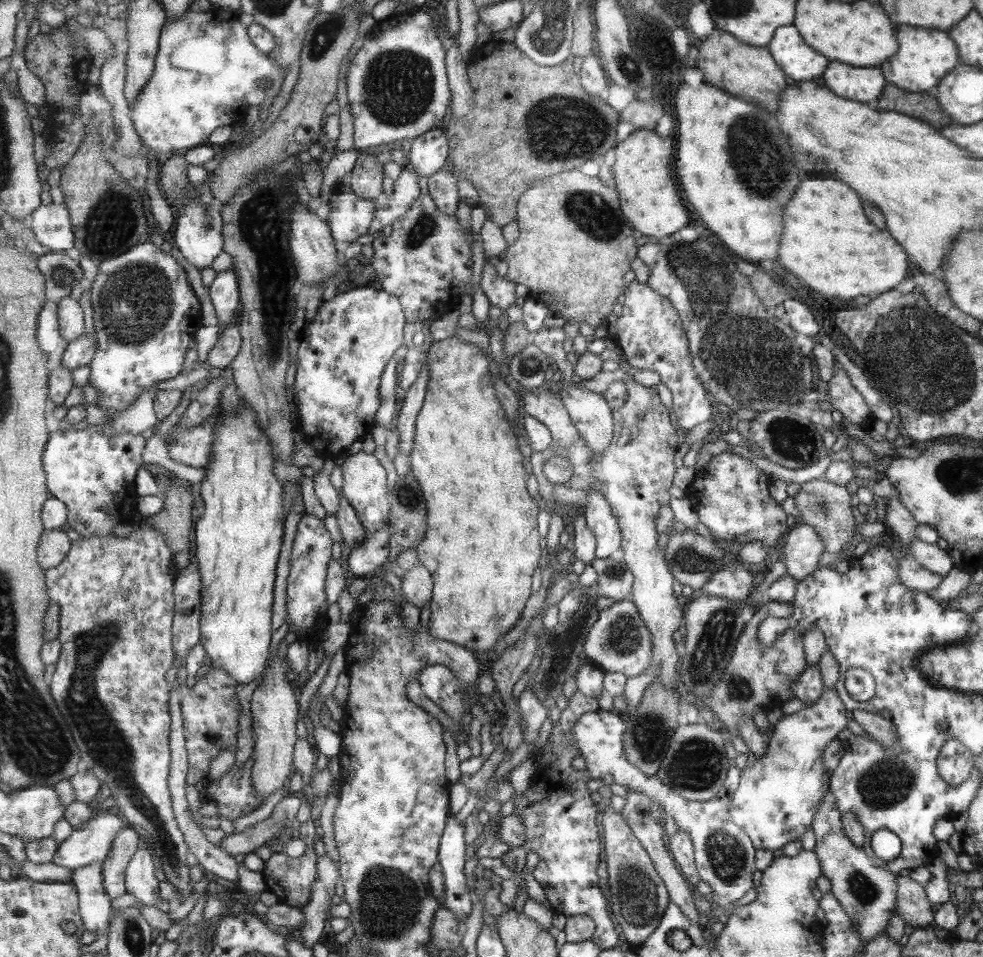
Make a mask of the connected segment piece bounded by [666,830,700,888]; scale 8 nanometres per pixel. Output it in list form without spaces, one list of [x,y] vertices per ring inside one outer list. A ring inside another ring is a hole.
[[[678,830],[669,837],[666,848],[671,853],[678,871],[687,884],[691,888],[696,887],[700,878],[694,865],[694,850],[689,835],[682,830]]]

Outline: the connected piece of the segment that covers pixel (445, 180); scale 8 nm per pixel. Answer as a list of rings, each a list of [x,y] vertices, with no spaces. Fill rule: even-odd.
[[[450,166],[439,172],[441,176],[431,176],[428,178],[428,195],[436,203],[436,207],[447,216],[455,216],[457,203],[460,202],[456,188],[456,178],[451,173]]]

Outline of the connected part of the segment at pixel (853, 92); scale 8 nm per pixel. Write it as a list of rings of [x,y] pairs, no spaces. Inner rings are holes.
[[[841,61],[829,62],[822,77],[824,86],[838,97],[872,105],[880,98],[887,83],[880,67],[853,68]]]

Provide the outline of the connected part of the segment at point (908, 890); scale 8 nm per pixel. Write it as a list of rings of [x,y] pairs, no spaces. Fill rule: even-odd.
[[[896,877],[896,912],[907,929],[930,926],[934,915],[924,887],[907,877]]]

